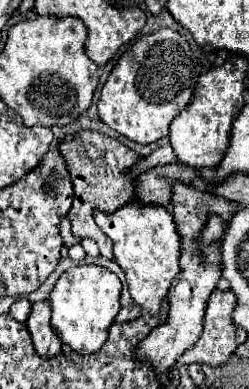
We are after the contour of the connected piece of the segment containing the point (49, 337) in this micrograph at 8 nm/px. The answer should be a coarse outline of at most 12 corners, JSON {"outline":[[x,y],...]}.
{"outline":[[49,300],[31,306],[27,328],[37,354],[59,354]]}

